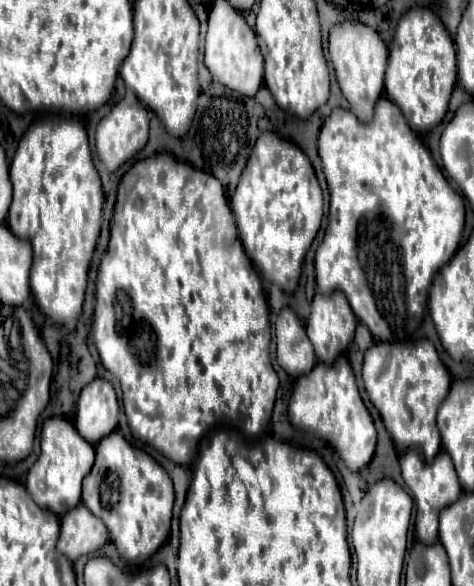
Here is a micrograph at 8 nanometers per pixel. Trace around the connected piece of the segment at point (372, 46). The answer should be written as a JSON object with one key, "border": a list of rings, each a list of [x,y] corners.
{"border":[[[341,21],[329,31],[329,59],[333,63],[339,89],[351,103],[351,111],[361,121],[371,121],[373,105],[383,95],[387,55],[387,45],[379,37],[379,33],[361,21]]]}

